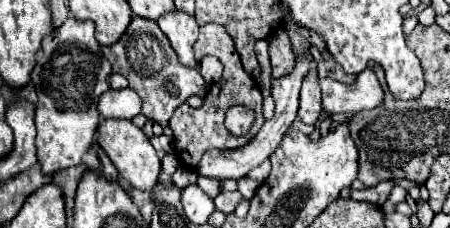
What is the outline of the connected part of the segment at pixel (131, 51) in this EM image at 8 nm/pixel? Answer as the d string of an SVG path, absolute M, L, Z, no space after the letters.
M134 16L130 26L126 28L126 34L122 34L120 42L114 46L104 46L102 54L110 62L112 72L122 74L130 82L130 88L140 96L142 114L148 120L158 122L162 128L168 126L174 110L182 102L186 102L186 98L194 94L202 98L206 96L208 84L204 82L200 70L182 66L182 62L178 62L178 54L174 52L174 48L170 46L168 38L156 22Z

